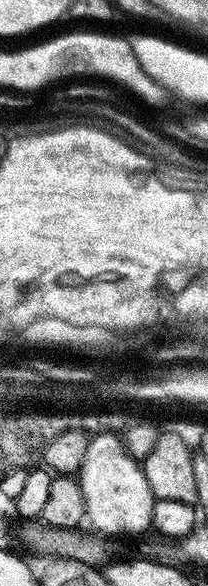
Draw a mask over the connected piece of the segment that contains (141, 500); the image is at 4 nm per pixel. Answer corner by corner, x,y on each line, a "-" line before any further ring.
93,434
88,440
86,461
78,472
82,497
86,497
86,519
97,532
109,537
136,535
152,525
154,496
143,466
128,454
119,434

